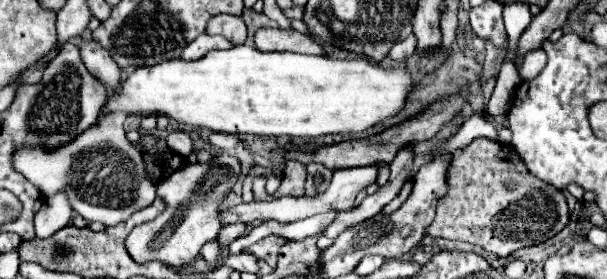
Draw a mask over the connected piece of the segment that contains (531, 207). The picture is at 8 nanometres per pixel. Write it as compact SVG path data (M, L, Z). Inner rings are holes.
M476 138L468 148L456 152L448 172L450 188L446 196L438 200L436 220L428 228L428 234L434 238L470 242L502 258L524 246L534 246L556 236L570 220L564 194L530 172L520 172L516 162L518 156L512 146L488 138ZM510 180L516 184L512 190L506 186Z

